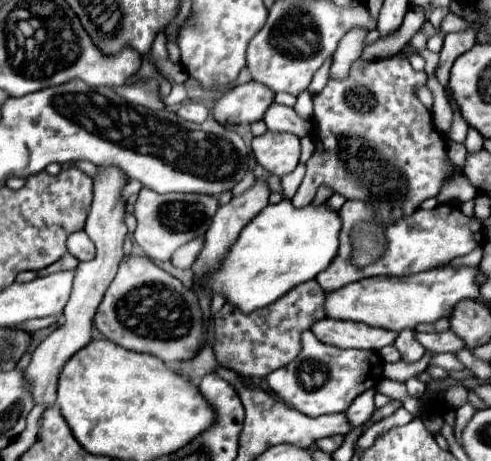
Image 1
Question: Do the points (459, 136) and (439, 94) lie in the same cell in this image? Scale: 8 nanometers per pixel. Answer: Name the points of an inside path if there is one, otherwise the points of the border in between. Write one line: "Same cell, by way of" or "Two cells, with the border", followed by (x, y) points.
Two cells, with the border (446, 137), (450, 134), (453, 123), (453, 111), (450, 105), (451, 102)

